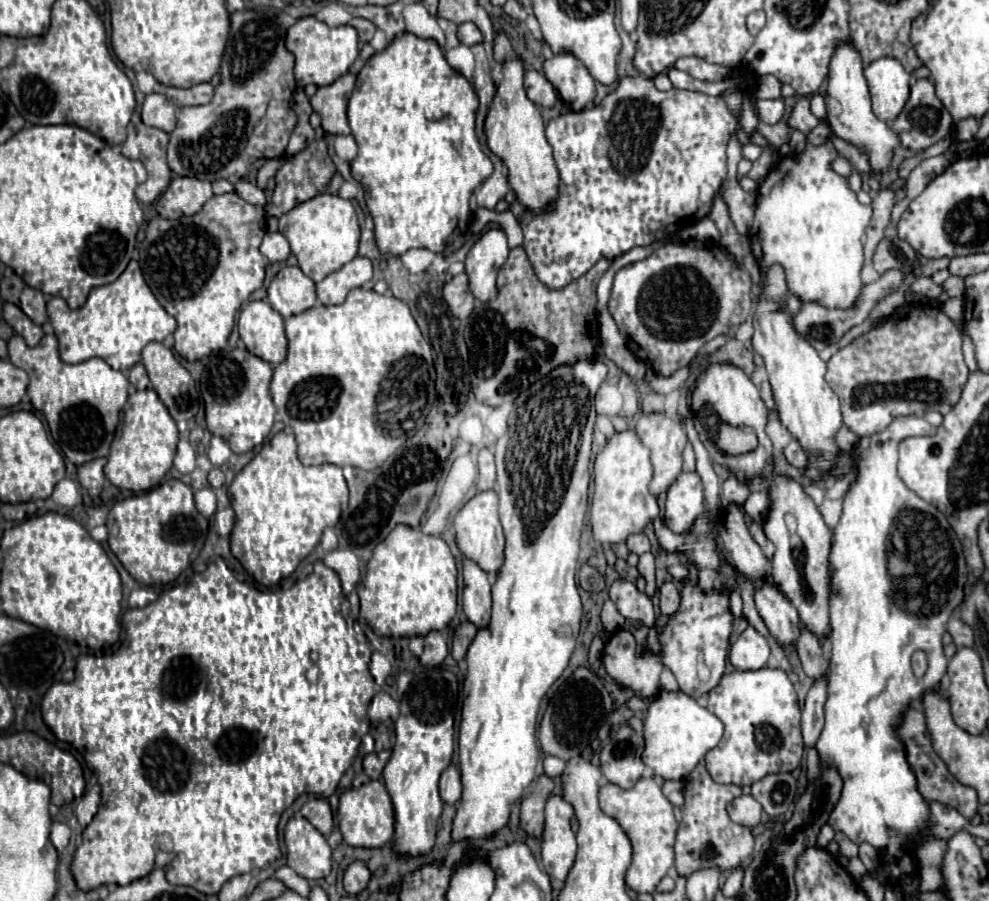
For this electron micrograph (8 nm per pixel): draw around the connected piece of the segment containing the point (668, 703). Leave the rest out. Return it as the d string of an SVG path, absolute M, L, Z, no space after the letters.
M660 691L650 703L644 717L644 753L642 761L662 781L684 781L698 761L718 745L722 737L720 719L706 707L698 705L696 699L682 691Z

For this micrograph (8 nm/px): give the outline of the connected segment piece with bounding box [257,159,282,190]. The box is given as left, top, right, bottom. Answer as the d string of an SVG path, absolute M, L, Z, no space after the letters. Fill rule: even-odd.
M270 159L259 170L257 175L257 186L261 190L265 190L267 182L270 178L275 177L276 171L282 166L282 161L276 159Z

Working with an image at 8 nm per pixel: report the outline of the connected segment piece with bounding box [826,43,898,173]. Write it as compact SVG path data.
M838 43L830 59L828 71L830 73L828 73L828 89L826 89L826 109L828 109L828 123L834 135L838 135L840 139L852 145L864 147L870 155L870 165L876 173L886 171L892 157L892 149L898 145L898 137L870 109L870 93L864 79L864 63L852 43Z

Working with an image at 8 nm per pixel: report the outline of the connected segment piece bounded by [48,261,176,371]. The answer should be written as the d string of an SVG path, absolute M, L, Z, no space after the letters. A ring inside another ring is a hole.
M130 261L114 283L92 289L86 305L80 309L70 309L62 297L50 297L48 317L58 337L60 359L64 363L82 363L92 357L102 357L112 369L122 371L128 371L140 361L144 345L164 341L176 329L176 319L156 301L142 277L138 261Z

